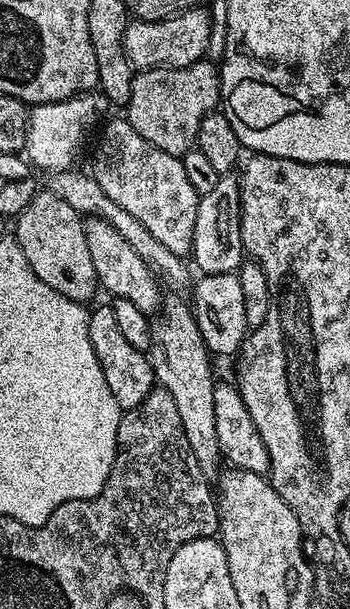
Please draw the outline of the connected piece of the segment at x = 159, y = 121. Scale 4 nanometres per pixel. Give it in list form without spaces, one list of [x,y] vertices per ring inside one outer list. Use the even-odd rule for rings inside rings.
[[[202,61],[186,67],[141,69],[133,76],[127,118],[139,137],[163,149],[163,153],[180,157],[186,151],[194,150],[203,117],[210,115],[220,101],[221,73],[216,62]]]

